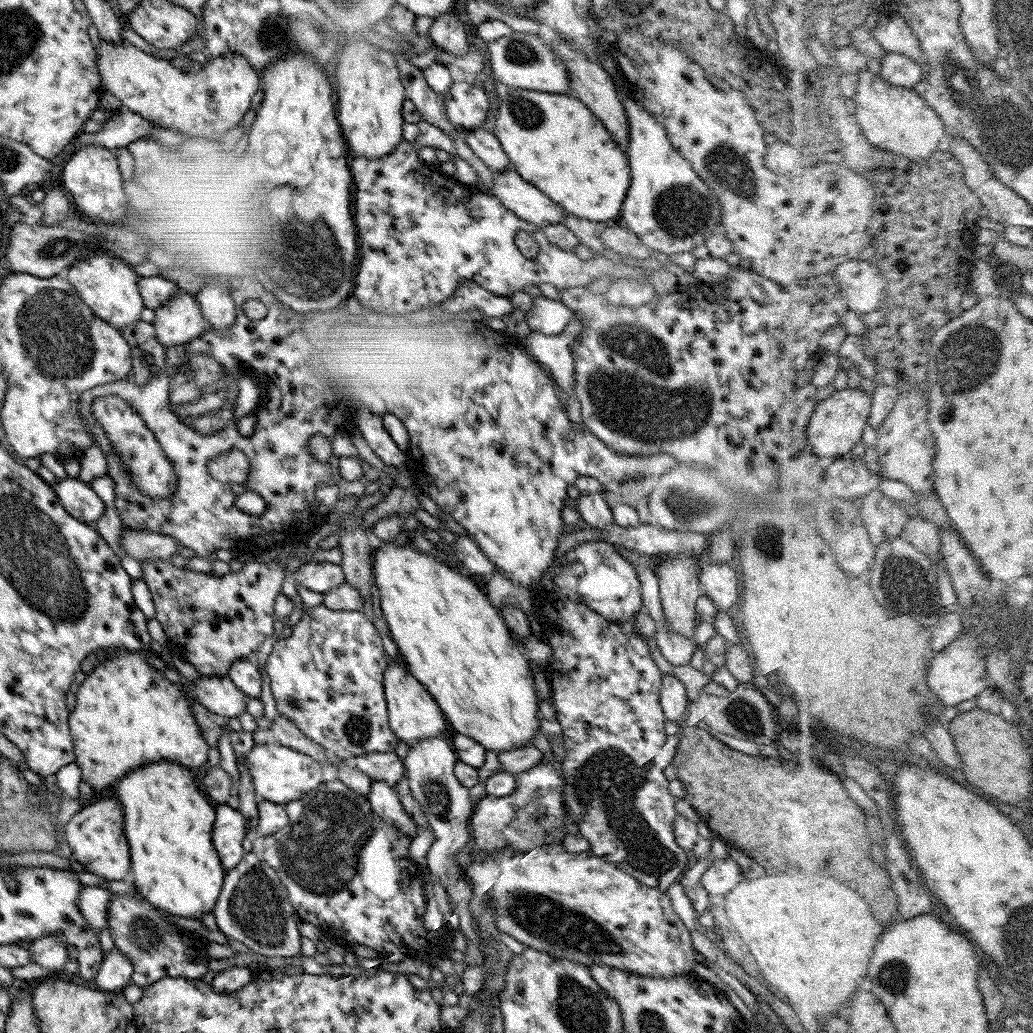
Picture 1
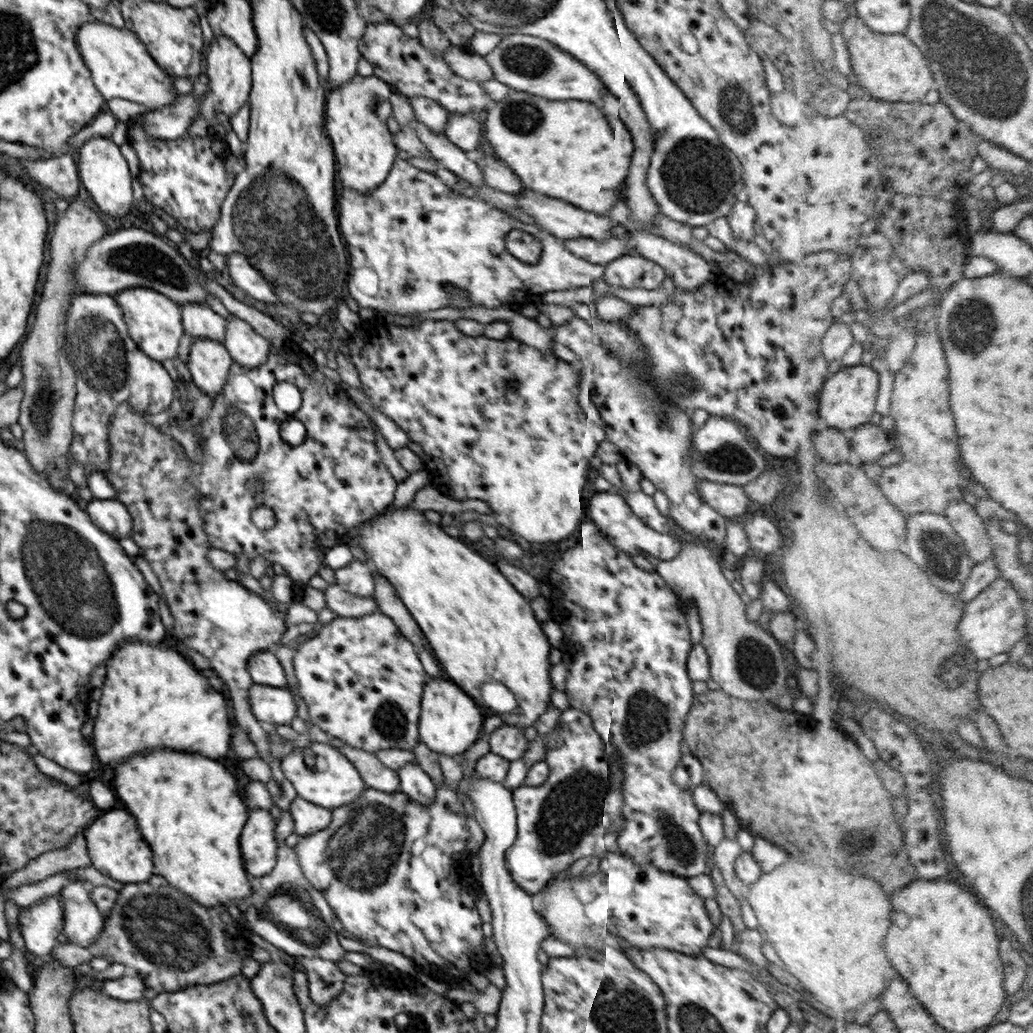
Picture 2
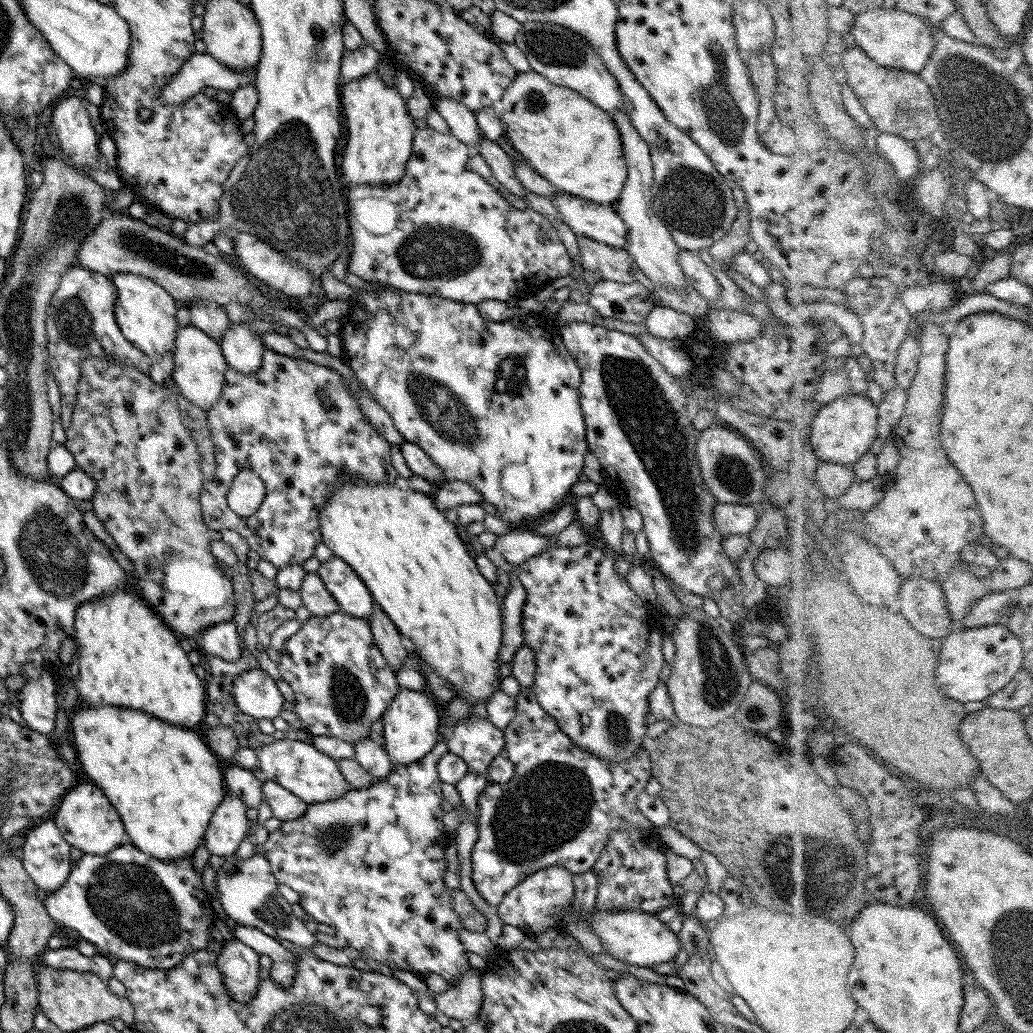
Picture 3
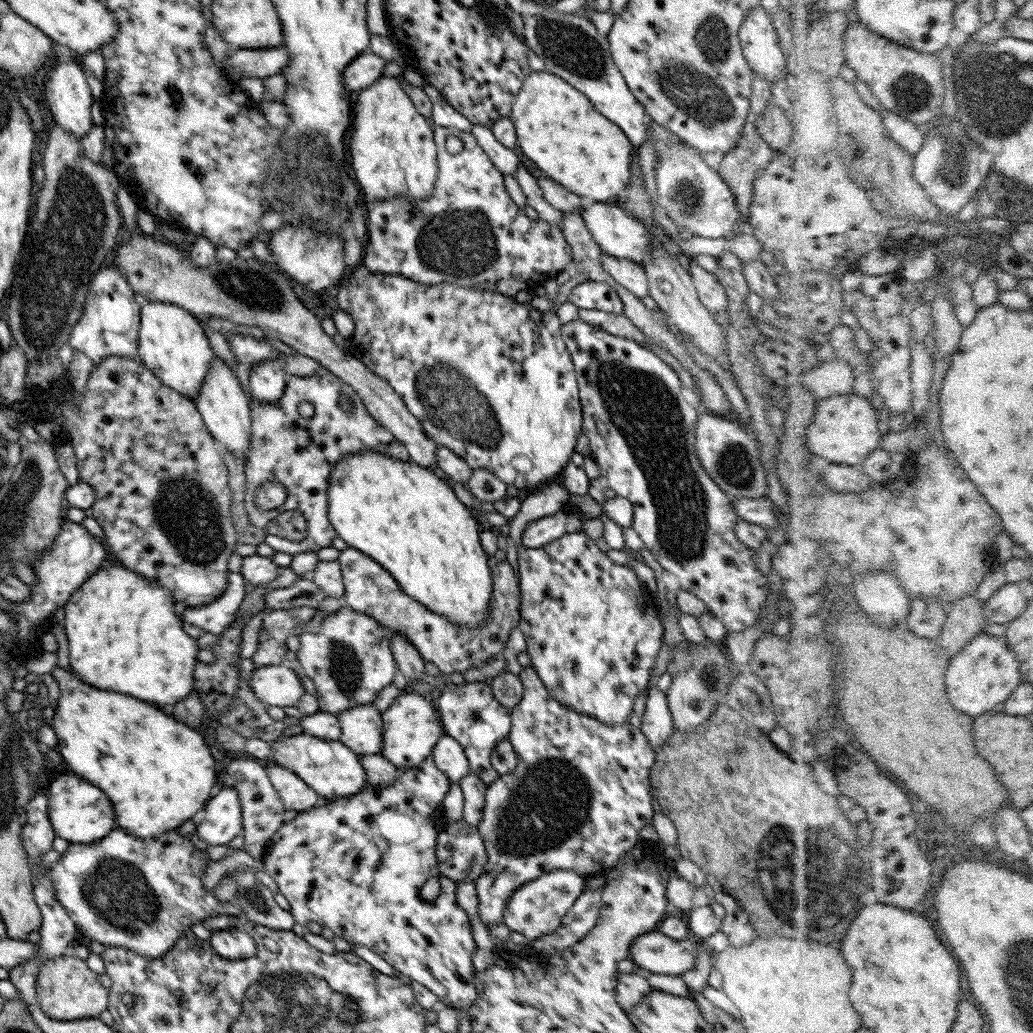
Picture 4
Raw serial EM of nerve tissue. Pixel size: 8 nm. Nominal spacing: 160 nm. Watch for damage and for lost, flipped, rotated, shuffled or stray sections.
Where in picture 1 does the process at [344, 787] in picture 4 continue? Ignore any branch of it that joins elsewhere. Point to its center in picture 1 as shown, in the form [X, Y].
[279, 775]

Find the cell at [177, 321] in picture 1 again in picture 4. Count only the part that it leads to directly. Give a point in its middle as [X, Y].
[227, 410]

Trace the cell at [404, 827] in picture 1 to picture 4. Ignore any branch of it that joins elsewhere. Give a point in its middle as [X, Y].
[360, 726]

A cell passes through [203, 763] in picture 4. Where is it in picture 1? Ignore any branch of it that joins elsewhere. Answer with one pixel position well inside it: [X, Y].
[170, 830]

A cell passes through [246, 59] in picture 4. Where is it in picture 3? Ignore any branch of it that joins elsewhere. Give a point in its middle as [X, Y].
[201, 72]

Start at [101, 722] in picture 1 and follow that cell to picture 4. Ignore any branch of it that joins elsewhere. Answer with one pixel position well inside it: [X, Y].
[124, 636]

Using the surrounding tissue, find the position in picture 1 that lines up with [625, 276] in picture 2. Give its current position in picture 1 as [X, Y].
[609, 301]

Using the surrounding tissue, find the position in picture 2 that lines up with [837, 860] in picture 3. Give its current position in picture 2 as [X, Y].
[869, 827]

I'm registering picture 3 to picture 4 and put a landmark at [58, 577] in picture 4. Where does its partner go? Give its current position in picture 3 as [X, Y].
[57, 570]

